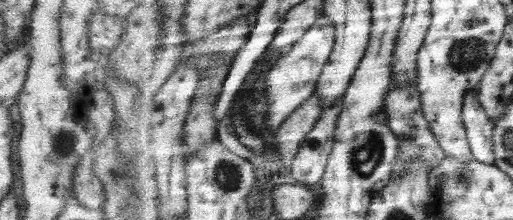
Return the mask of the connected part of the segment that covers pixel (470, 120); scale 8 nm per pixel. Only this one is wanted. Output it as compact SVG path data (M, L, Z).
M479 89L467 92L466 111L463 114L468 127L471 149L477 160L486 164L497 164L494 139L496 122L485 110L479 95Z

